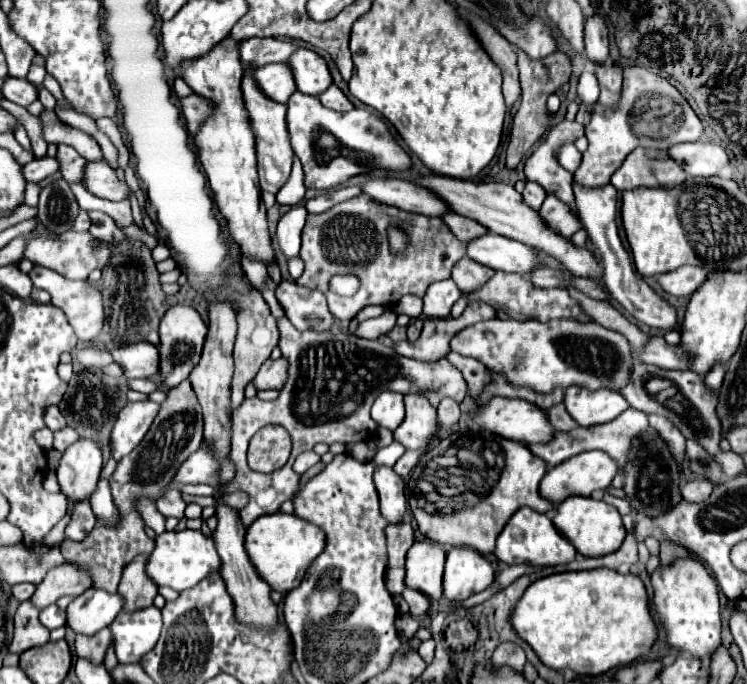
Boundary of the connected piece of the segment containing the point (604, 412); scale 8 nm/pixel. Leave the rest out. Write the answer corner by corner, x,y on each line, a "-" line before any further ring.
569,386
565,390
565,408
581,426
597,426
615,420
629,408
621,392
611,388
589,390
581,386

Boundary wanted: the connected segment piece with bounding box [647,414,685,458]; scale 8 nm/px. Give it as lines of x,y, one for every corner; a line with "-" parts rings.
649,414
649,424
663,436
663,440
673,448
673,452
677,452
677,458
683,458
685,454
685,438
681,436
679,428
673,426
665,416
657,416
657,414

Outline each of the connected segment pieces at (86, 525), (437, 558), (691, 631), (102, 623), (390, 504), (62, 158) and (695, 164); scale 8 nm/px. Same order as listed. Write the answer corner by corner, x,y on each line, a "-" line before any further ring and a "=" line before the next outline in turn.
79,500
77,504
73,504
71,508
71,522
65,528
65,538
67,540
75,540
81,542
89,536
89,532
95,528
95,514
89,506
89,500
=
429,540
415,542
407,552
405,584
413,590
423,592
431,600
441,600
443,562
445,562
445,550
437,542
=
695,558
675,560
669,568
659,568
651,576
653,606
665,630
669,648
689,654
701,662
711,662
713,654
721,648
721,614
719,614
719,588
707,568
=
89,588
69,604
67,626
77,634
93,636
115,620
123,604
125,600
117,592
111,594
101,588
=
379,468
375,472
375,488
381,500
381,514
389,524
405,522
407,514
407,498
405,484
401,476
393,472
393,468
=
61,144
57,146
57,162
59,162
59,172
65,180
77,180
83,182
85,176
85,164
87,160
83,156
79,156
73,148
=
687,142
675,144
669,148
669,154
683,164
689,176
717,176
723,168
729,166
729,154
723,146
713,142

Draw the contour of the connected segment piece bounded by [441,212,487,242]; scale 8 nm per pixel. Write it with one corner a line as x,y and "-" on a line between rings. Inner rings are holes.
445,212
445,214
441,216
441,220
451,228
451,232
453,232
461,242
473,240
473,236
483,236
485,230
487,230
487,228
481,226
479,222
469,220
469,218
465,218
465,216
459,216
459,214
455,214
455,212

